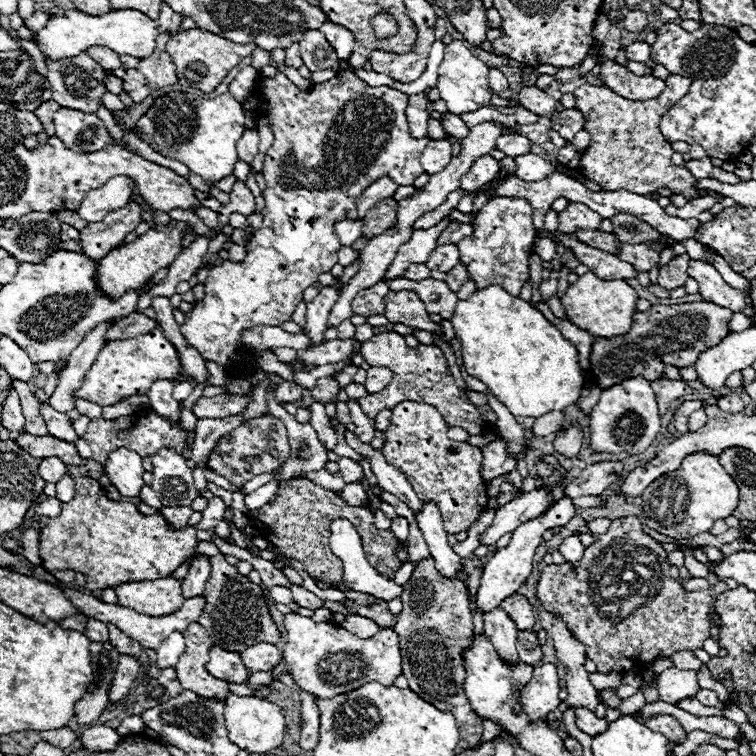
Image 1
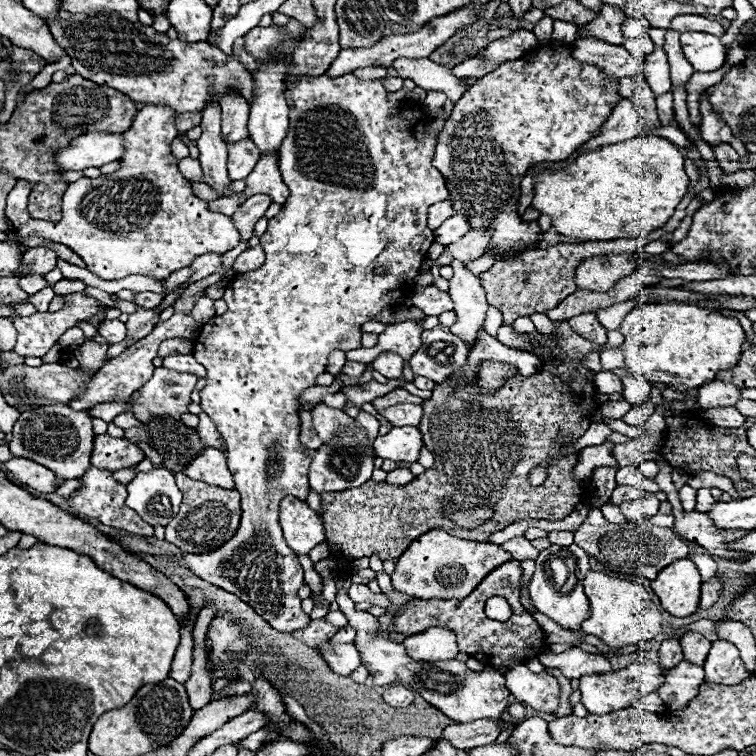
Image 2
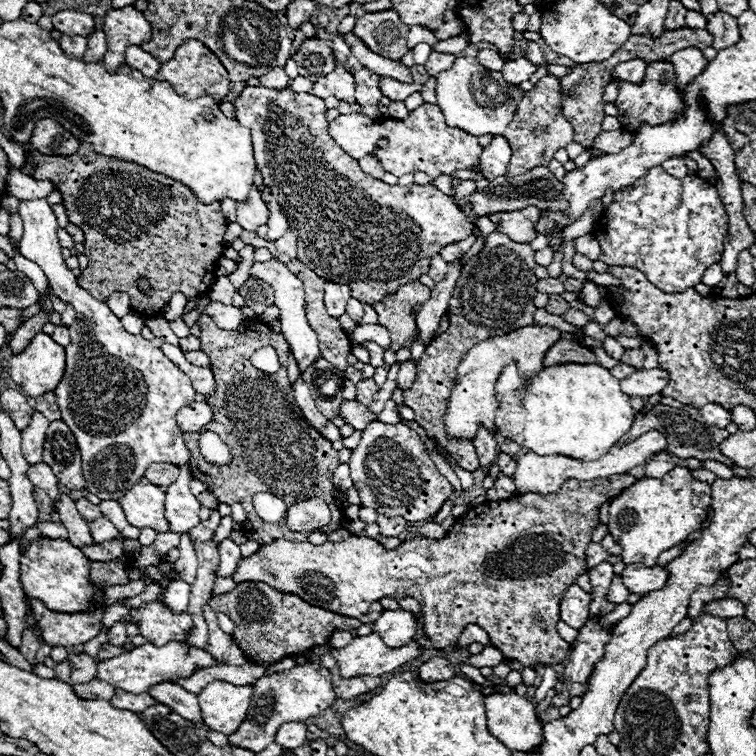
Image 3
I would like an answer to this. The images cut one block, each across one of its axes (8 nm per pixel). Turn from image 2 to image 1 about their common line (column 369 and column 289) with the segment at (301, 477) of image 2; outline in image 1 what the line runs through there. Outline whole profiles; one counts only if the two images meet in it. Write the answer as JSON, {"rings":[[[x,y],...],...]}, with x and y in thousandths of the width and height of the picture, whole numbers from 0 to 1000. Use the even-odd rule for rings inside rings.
{"rings":[[[450,93],[434,108],[415,111],[407,122],[392,116],[376,95],[368,95],[362,103],[341,98],[333,127],[339,130],[339,148],[352,151],[362,177],[347,222],[352,235],[347,296],[333,307],[320,347],[299,344],[294,352],[275,357],[270,394],[254,405],[246,426],[238,431],[249,458],[259,460],[272,479],[286,479],[299,487],[302,495],[333,489],[328,463],[320,455],[320,439],[336,431],[373,431],[384,426],[389,407],[399,399],[402,384],[418,376],[421,365],[447,347],[450,317],[442,296],[474,288],[471,262],[476,262],[479,251],[503,233],[516,233],[529,246],[545,246],[561,228],[553,209],[566,188],[566,180],[550,185],[540,175],[540,127],[534,122],[516,114],[487,114],[460,93]]]}

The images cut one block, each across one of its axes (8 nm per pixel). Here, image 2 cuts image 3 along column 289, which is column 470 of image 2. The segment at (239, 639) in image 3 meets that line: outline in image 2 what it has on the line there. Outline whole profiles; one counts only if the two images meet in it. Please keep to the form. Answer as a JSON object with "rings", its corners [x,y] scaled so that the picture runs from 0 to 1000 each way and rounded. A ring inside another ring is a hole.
{"rings":[[[675,741],[667,743],[667,749],[659,749],[656,754],[651,754],[651,759],[646,759],[635,775],[630,775],[630,780],[611,791],[611,794],[582,794],[582,791],[571,791],[571,794],[556,794],[556,791],[545,791],[542,796],[534,796],[526,810],[519,817],[516,833],[534,839],[534,841],[545,841],[545,839],[556,839],[566,831],[593,831],[601,833],[606,841],[606,854],[608,862],[616,862],[619,868],[630,870],[632,876],[638,876],[643,884],[677,884],[685,878],[696,878],[704,870],[712,870],[712,865],[717,865],[720,860],[725,860],[725,847],[720,833],[709,825],[709,820],[704,817],[704,812],[688,799],[688,743],[685,741]],[[651,788],[664,788],[669,791],[669,796],[677,804],[677,815],[669,823],[659,823],[659,820],[648,820],[640,812],[640,802],[643,794]]]}

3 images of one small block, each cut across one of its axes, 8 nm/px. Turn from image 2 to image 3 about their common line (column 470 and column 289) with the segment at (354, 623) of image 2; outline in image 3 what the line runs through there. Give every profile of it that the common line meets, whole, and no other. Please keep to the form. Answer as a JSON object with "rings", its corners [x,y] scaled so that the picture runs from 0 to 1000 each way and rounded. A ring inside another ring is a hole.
{"rings":[[[415,876],[344,897],[336,905],[336,921],[333,921],[333,934],[328,939],[328,950],[317,958],[317,966],[312,966],[312,971],[302,974],[302,984],[341,997],[365,979],[365,968],[376,955],[392,955],[392,952],[402,955],[405,950],[421,947],[434,934],[439,934],[442,926],[444,918],[439,913],[434,886],[423,884],[423,878]]]}

